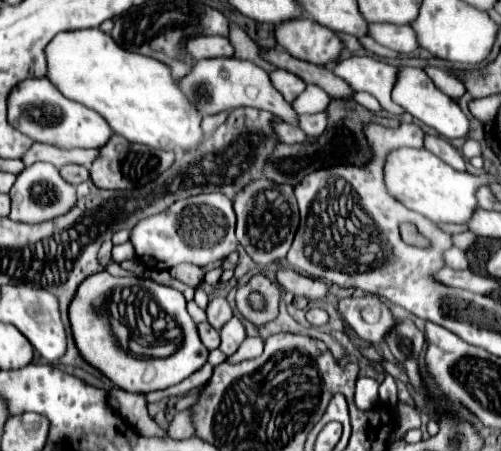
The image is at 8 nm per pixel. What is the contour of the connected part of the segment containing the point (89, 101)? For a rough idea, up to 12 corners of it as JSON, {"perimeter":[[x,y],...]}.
{"perimeter":[[58,32],[48,78],[130,142],[194,152],[202,114],[166,64]]}

